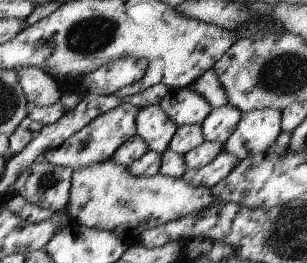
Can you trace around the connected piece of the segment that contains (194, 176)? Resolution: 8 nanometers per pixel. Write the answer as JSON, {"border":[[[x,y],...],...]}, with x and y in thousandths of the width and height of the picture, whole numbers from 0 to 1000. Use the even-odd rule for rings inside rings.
{"border":[[[723,574],[687,620],[664,639],[609,646],[590,681],[632,707],[668,707],[691,715],[704,696],[733,681],[746,654],[772,627],[775,605]]]}

